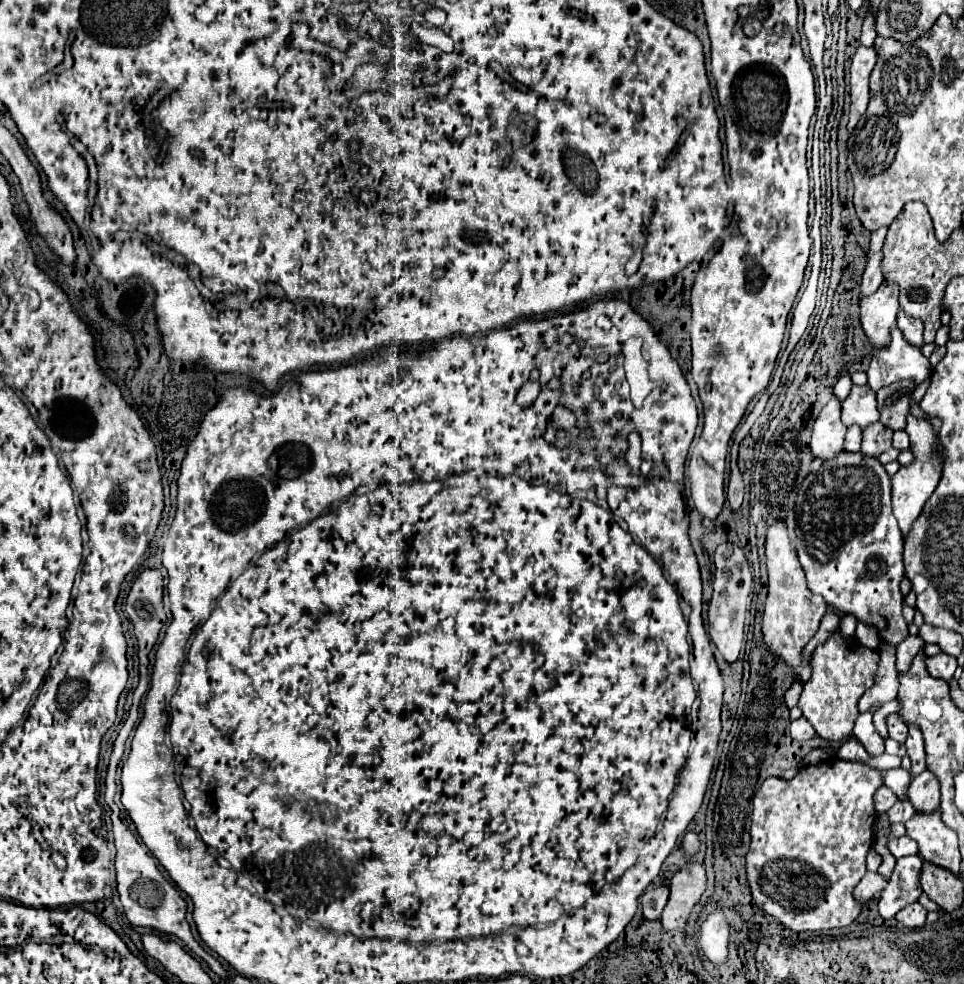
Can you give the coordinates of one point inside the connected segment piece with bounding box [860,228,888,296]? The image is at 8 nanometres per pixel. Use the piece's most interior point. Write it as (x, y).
(872, 278)

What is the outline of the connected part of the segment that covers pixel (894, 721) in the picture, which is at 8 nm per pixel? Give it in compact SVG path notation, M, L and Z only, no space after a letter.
M890 714L886 718L886 726L888 726L888 734L892 740L896 740L900 744L906 740L908 728L906 728L906 722L902 722L902 718L898 718L898 714Z

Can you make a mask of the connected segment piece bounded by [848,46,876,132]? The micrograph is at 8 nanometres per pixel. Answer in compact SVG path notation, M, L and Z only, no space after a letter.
M858 46L854 58L852 58L852 68L850 68L850 96L852 96L852 104L850 104L850 120L848 120L848 132L856 126L856 122L860 120L860 116L866 112L868 106L868 78L870 72L876 64L876 50L874 48L866 48L866 46Z

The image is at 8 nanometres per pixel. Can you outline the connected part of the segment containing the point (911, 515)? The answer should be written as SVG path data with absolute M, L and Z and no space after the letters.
M910 414L910 416L907 416L907 424L904 430L910 436L910 450L914 454L914 460L906 466L900 466L900 470L892 476L892 506L894 506L894 516L900 524L902 534L908 534L912 522L922 512L924 502L932 496L932 492L936 490L936 486L940 482L944 458L942 458L942 442L940 442L938 434L934 432L932 422L928 418L916 418L916 416Z

